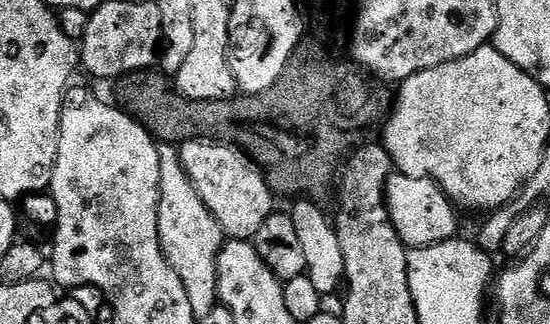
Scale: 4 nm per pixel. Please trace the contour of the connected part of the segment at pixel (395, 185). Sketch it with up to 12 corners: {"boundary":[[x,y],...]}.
{"boundary":[[433,180],[385,184],[406,249],[458,235],[459,209]]}

